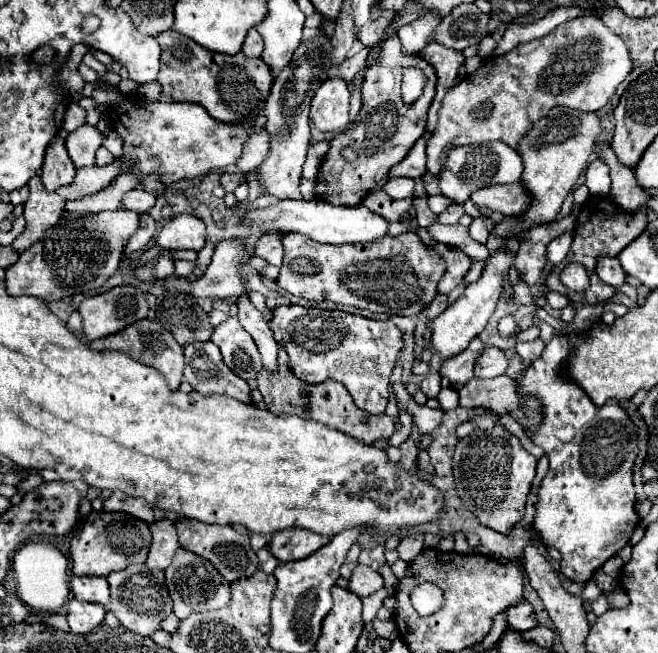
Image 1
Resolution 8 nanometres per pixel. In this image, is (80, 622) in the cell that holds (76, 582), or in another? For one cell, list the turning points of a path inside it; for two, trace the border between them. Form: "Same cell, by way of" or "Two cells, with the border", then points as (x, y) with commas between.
Two cells, with the border (73, 598), (78, 599), (79, 601), (98, 603), (106, 606)

